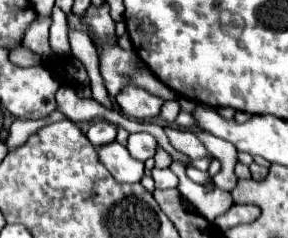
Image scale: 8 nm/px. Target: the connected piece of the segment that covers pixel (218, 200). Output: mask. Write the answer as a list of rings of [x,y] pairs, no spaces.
[[[175,159],[169,169],[179,177],[179,191],[181,191],[181,195],[187,201],[191,201],[197,207],[197,213],[203,215],[207,221],[213,221],[219,213],[225,213],[233,205],[231,195],[227,191],[221,191],[221,189],[207,191],[207,189],[203,189],[203,185],[193,183],[185,175],[185,165],[181,161]]]

